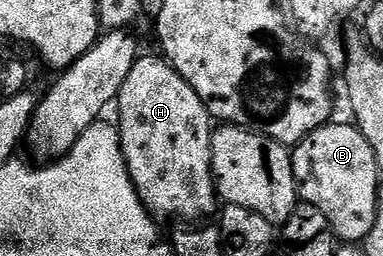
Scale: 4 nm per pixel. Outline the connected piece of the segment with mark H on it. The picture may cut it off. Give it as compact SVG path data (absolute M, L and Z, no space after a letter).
M138 57L131 72L127 72L127 80L123 80L123 88L119 88L117 93L115 111L117 110L116 121L121 132L121 151L133 187L150 215L158 219L205 220L208 219L205 217L213 209L214 213L219 206L217 184L213 180L211 164L211 144L215 126L209 117L209 110L203 104L203 100L199 100L195 88L191 88L191 84L187 84L187 80L183 80L183 76L179 76L179 72L175 72L175 68L169 65L164 57L156 57Z

